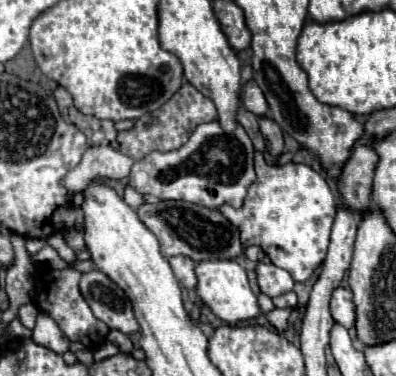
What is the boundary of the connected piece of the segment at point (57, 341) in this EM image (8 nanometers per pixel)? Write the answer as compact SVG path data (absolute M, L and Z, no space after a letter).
M38 313L36 327L32 331L32 341L58 355L64 355L70 345L68 337L62 333L62 329L56 325L56 321L52 321L52 317L48 313Z

